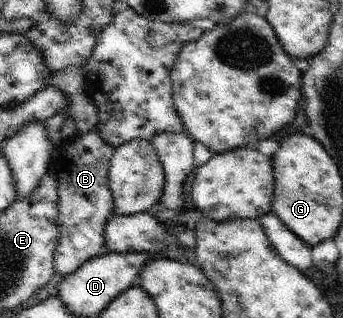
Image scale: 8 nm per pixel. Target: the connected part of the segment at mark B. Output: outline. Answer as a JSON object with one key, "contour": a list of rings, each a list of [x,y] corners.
{"contour":[[[98,127],[70,141],[64,141],[56,147],[58,153],[58,225],[60,241],[54,253],[54,271],[60,277],[72,275],[84,263],[98,256],[104,247],[104,227],[106,221],[115,215],[114,197],[109,186],[110,162],[114,147],[104,143],[98,135]]]}

